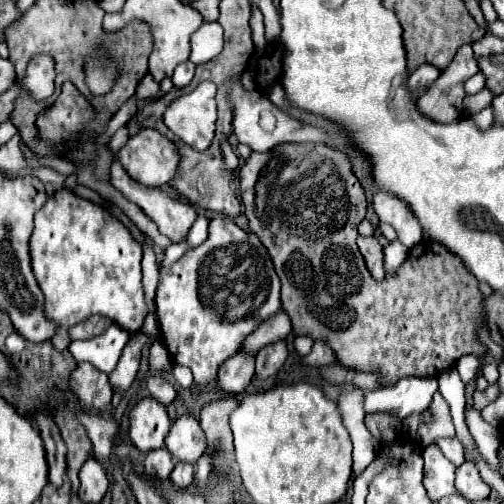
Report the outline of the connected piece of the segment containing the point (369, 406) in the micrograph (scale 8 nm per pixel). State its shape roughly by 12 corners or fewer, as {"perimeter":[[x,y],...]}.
{"perimeter":[[435,377],[367,391],[365,413],[401,419],[429,407]]}

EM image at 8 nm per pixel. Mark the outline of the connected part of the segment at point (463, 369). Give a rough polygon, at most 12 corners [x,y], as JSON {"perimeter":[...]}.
{"perimeter":[[463,355],[455,363],[465,383],[479,373],[479,359]]}

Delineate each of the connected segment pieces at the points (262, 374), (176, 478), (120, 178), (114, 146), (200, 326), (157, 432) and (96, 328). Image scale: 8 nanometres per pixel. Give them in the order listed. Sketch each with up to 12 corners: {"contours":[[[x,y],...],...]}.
{"contours":[[[285,341],[271,343],[255,355],[259,379],[275,375],[289,351]],[[179,461],[169,479],[187,489],[193,483],[193,465]],[[111,163],[109,183],[173,243],[197,219],[193,205],[145,187]],[[128,125],[119,128],[108,145],[117,157],[119,149],[129,138]],[[213,217],[159,279],[173,361],[213,383],[281,309],[255,233]],[[143,397],[129,411],[129,437],[141,453],[163,447],[171,419]],[[89,319],[69,329],[71,339],[89,339],[113,325],[111,319]]]}

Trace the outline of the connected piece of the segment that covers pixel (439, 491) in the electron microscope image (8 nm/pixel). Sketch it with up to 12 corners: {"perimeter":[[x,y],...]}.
{"perimeter":[[423,449],[431,501],[455,493],[456,467],[435,449]]}

